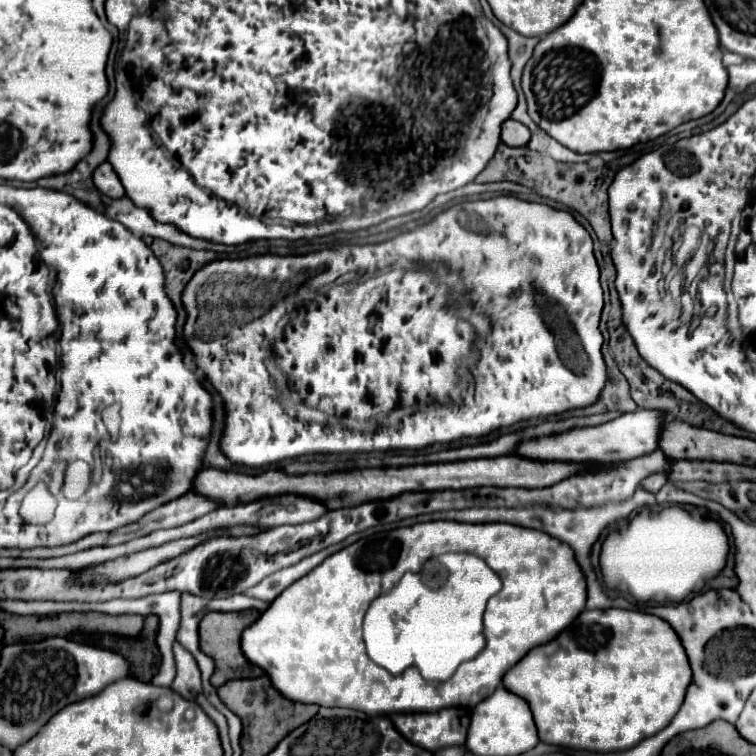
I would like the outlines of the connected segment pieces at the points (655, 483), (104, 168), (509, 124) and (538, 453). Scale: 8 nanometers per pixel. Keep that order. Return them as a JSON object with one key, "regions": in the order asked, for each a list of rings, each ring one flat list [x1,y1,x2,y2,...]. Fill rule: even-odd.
{"regions":[[[660,471,660,473,654,473,654,475,646,477,646,479,642,481,642,487,644,487,644,489,648,489,650,493,658,493,658,489,660,489,666,481,668,481,668,473]],[[102,163,100,167,96,167,96,171,94,171,94,183,96,183,96,189,102,195,108,195,108,197,114,197,114,199,122,197,126,193,110,163]],[[508,119,502,125,502,143,506,143,508,147,524,147,530,141,530,137,532,137,530,129,520,121]],[[656,411,624,413,616,417,614,421,608,421,602,425,572,429,560,435,548,435,548,437,538,437,538,439,524,439,518,443,514,453,524,459,536,459,536,461,568,461,568,463,588,463,588,465,590,463,620,463,620,461,628,461,628,459,634,459,658,449,662,419,664,419,664,413,656,413]]]}

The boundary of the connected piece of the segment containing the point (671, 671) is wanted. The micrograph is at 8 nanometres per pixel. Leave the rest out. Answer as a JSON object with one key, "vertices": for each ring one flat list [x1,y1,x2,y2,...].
{"vertices":[[596,609,582,611,556,639,528,651,528,655,504,675,504,689,528,701,542,743,608,753,634,747,640,739,662,731,680,709,690,681,692,671,686,651,666,621,638,611]]}

